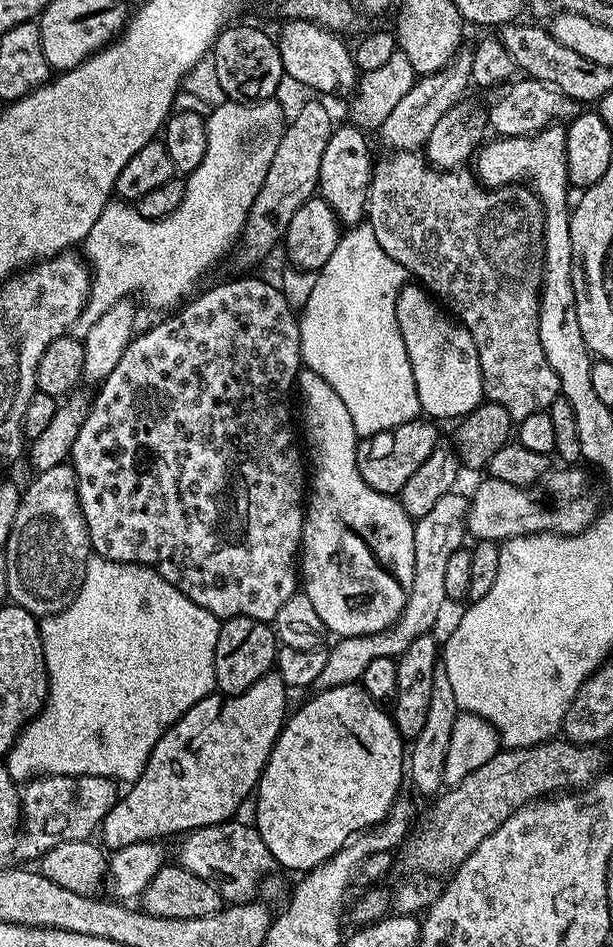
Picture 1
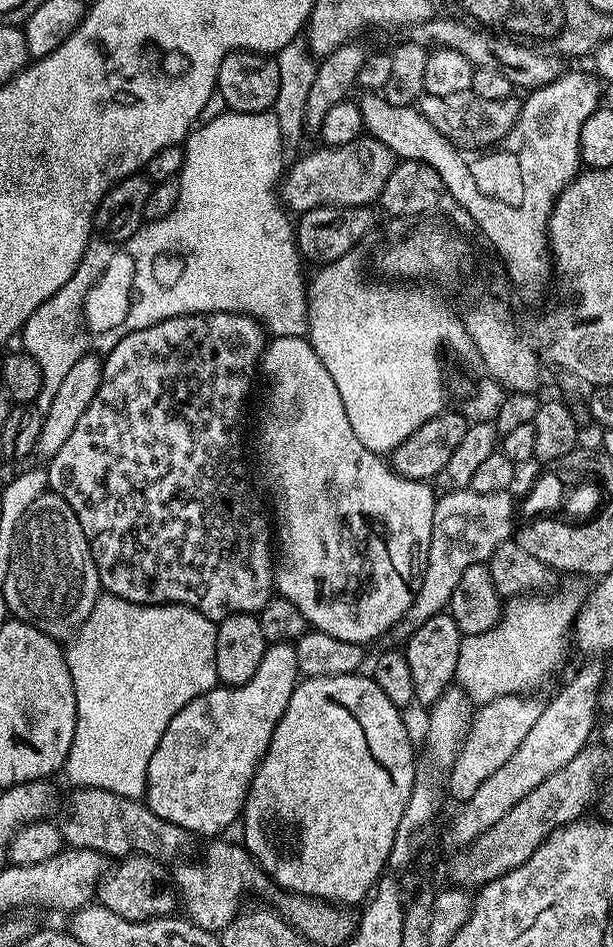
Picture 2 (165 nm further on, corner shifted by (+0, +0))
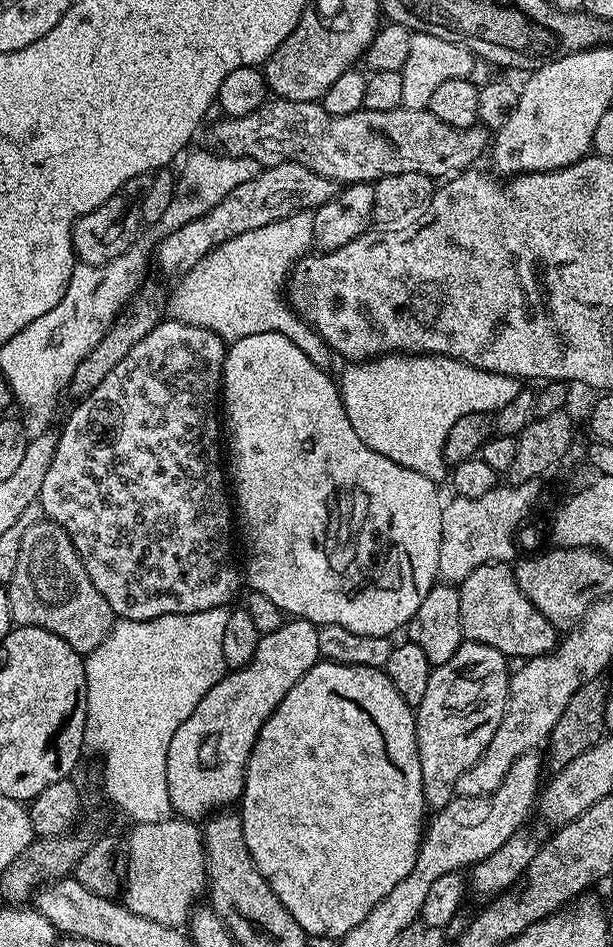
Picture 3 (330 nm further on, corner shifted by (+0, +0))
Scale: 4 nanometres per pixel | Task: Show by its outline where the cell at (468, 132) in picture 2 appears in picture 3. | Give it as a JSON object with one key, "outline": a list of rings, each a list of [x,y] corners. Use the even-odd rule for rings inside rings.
{"outline":[[[272,98],[265,102],[261,108],[254,110],[245,116],[234,116],[231,118],[220,118],[220,121],[213,126],[208,132],[208,140],[215,151],[225,156],[245,156],[250,158],[257,165],[264,168],[273,168],[275,164],[301,164],[310,169],[314,174],[322,174],[327,180],[339,182],[341,185],[349,184],[366,184],[381,180],[383,176],[390,174],[426,174],[433,178],[451,178],[465,170],[471,169],[472,164],[480,155],[487,153],[490,148],[490,132],[483,126],[473,126],[471,128],[455,128],[454,126],[446,126],[446,122],[442,122],[438,118],[434,118],[434,114],[423,108],[418,110],[410,110],[403,106],[394,110],[386,110],[379,112],[378,110],[361,110],[354,114],[346,114],[345,116],[335,116],[324,109],[323,103],[320,102],[294,102],[293,100],[281,100]]]}

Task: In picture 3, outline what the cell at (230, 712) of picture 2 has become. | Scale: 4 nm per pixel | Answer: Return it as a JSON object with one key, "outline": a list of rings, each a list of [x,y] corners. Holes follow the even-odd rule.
{"outline":[[[299,618],[285,619],[284,624],[278,626],[278,630],[274,630],[270,634],[261,636],[260,641],[258,642],[258,650],[254,654],[254,658],[246,667],[229,671],[210,689],[206,694],[206,698],[202,698],[202,702],[198,702],[198,706],[194,706],[190,718],[186,718],[186,722],[182,722],[182,726],[178,726],[178,730],[174,730],[174,738],[170,738],[170,750],[166,754],[166,786],[170,792],[172,811],[177,817],[196,822],[201,818],[207,818],[213,815],[217,810],[227,809],[229,806],[235,805],[237,801],[239,801],[240,797],[244,794],[244,775],[248,769],[248,759],[252,753],[254,742],[262,730],[262,726],[268,721],[270,714],[274,714],[278,702],[282,702],[282,698],[286,698],[286,694],[289,690],[291,690],[320,659],[321,655],[318,650],[317,625],[312,624],[308,620],[301,620]]]}

